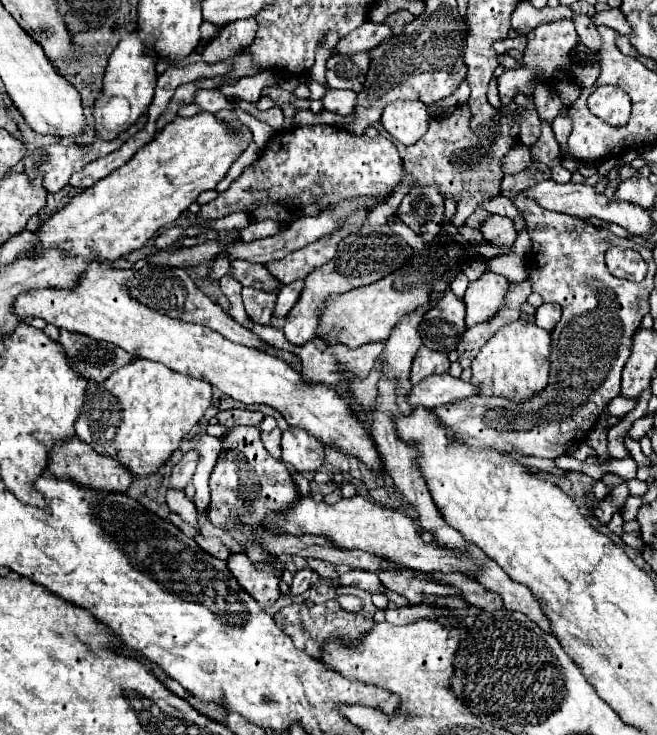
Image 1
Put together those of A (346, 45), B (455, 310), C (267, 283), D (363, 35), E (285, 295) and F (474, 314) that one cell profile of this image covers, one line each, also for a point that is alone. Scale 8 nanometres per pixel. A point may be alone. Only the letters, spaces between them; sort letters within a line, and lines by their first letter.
A D
B
C
E
F

